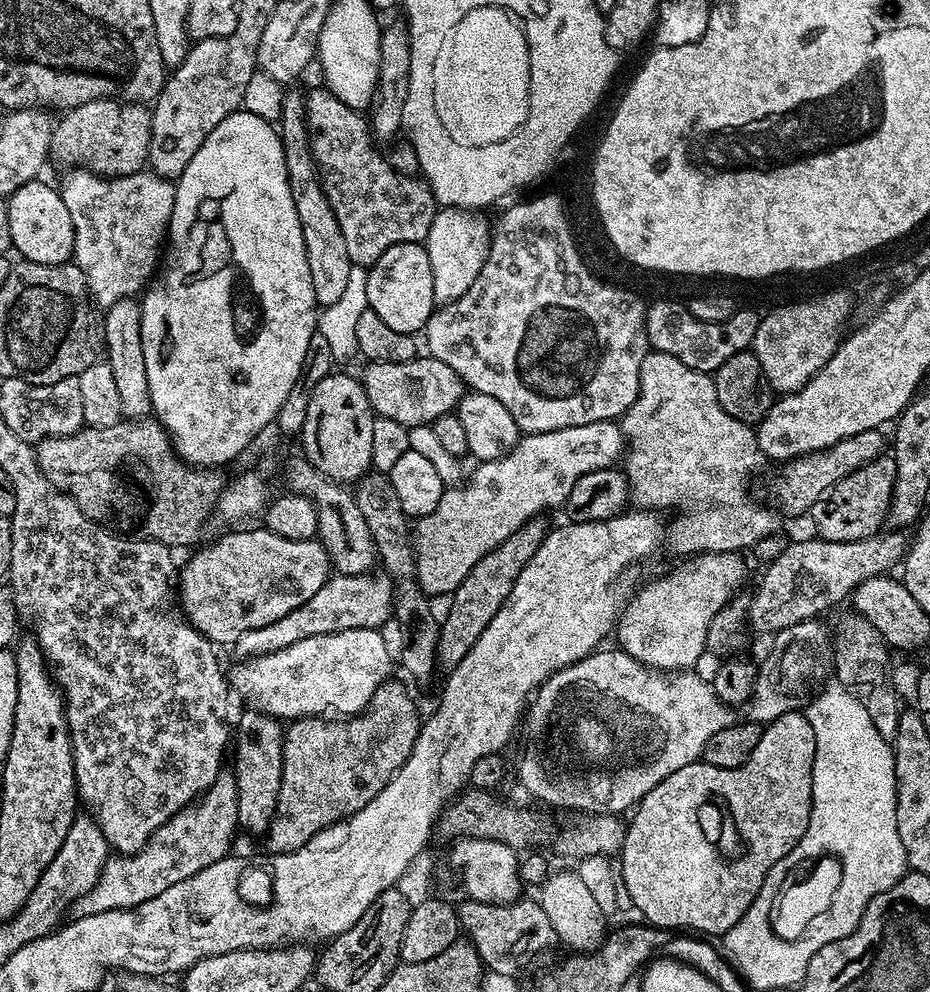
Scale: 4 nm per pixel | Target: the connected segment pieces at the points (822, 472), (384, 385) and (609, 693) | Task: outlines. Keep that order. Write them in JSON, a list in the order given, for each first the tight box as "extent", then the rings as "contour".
[{"extent":[772,428,886,517],"contour":[[[871,428],[870,430],[862,430],[862,434],[854,434],[850,438],[846,438],[842,442],[838,442],[834,446],[824,449],[823,452],[811,452],[805,456],[800,456],[796,460],[787,461],[783,465],[784,468],[772,480],[772,496],[775,507],[779,509],[785,517],[800,516],[811,513],[814,502],[818,502],[820,497],[824,495],[828,489],[834,487],[842,478],[846,478],[846,474],[850,474],[854,470],[858,470],[862,466],[866,466],[866,462],[874,462],[874,458],[885,455],[886,440],[884,444],[883,431]]]},{"extent":[362,354,466,429],"contour":[[[427,354],[417,355],[410,362],[368,362],[363,366],[362,383],[373,413],[394,418],[394,422],[402,422],[409,429],[432,425],[438,418],[449,415],[459,406],[466,391],[464,380],[446,362],[438,362]]]},{"extent":[516,647,734,816],"contour":[[[619,647],[607,648],[555,672],[536,689],[522,722],[524,745],[516,768],[521,786],[534,799],[558,808],[581,808],[581,813],[598,816],[635,809],[662,778],[697,763],[710,738],[734,722],[733,709],[723,704],[711,683],[695,676],[695,671],[662,672],[639,664]]]}]

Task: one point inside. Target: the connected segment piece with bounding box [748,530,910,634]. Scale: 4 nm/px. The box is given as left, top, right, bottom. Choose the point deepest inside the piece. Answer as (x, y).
(808, 577)

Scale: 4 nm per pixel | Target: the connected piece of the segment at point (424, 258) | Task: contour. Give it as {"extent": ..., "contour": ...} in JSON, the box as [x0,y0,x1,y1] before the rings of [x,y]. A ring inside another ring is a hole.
{"extent":[366,243,437,333],"contour":[[[423,243],[390,246],[390,250],[368,268],[366,298],[368,307],[386,322],[386,326],[399,332],[419,333],[437,307],[427,247]]]}

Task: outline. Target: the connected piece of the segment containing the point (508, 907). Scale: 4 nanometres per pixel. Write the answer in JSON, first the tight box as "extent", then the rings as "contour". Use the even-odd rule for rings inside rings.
{"extent":[458,898,557,976],"contour":[[[521,898],[514,904],[483,904],[465,899],[463,903],[458,908],[463,935],[475,946],[481,965],[493,972],[512,976],[527,962],[528,956],[542,951],[547,944],[557,943],[554,926],[550,926],[546,910],[535,899]]]}

